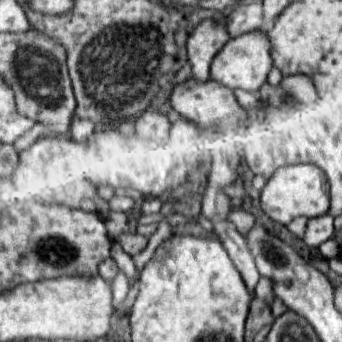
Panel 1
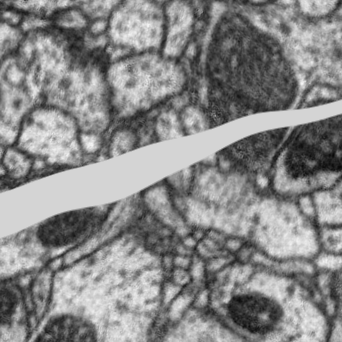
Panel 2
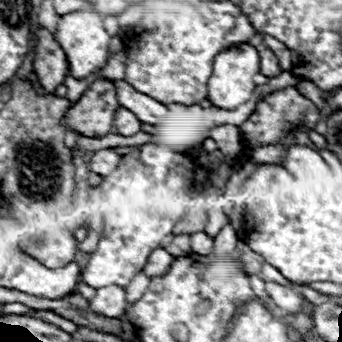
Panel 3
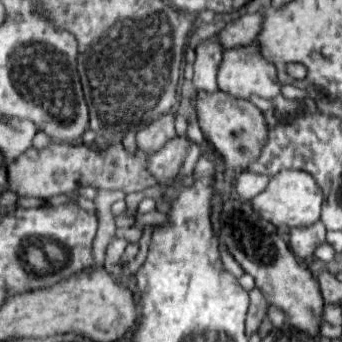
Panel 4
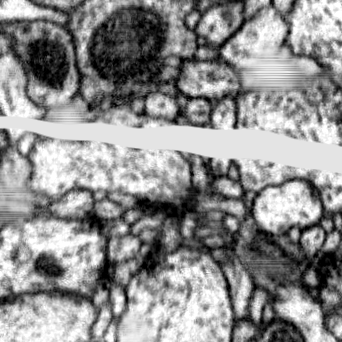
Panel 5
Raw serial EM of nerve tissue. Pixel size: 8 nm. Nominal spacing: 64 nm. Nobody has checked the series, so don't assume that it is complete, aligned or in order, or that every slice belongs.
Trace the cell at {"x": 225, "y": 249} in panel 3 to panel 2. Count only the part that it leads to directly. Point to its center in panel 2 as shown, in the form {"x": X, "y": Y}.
{"x": 180, "y": 278}

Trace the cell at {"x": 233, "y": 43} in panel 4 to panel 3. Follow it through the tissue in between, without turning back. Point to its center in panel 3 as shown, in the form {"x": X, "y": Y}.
{"x": 50, "y": 19}

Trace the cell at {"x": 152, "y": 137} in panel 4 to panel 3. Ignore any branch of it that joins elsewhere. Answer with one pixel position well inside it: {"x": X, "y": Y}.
{"x": 104, "y": 162}

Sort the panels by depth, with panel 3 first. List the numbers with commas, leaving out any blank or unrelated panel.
3, 5, 1, 2, 4

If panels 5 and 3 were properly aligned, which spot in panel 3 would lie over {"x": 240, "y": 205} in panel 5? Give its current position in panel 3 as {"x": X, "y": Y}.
{"x": 212, "y": 117}

